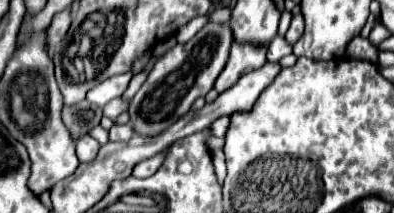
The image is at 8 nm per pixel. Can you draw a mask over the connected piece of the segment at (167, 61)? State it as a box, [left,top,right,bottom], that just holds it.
[129,24,233,138]

